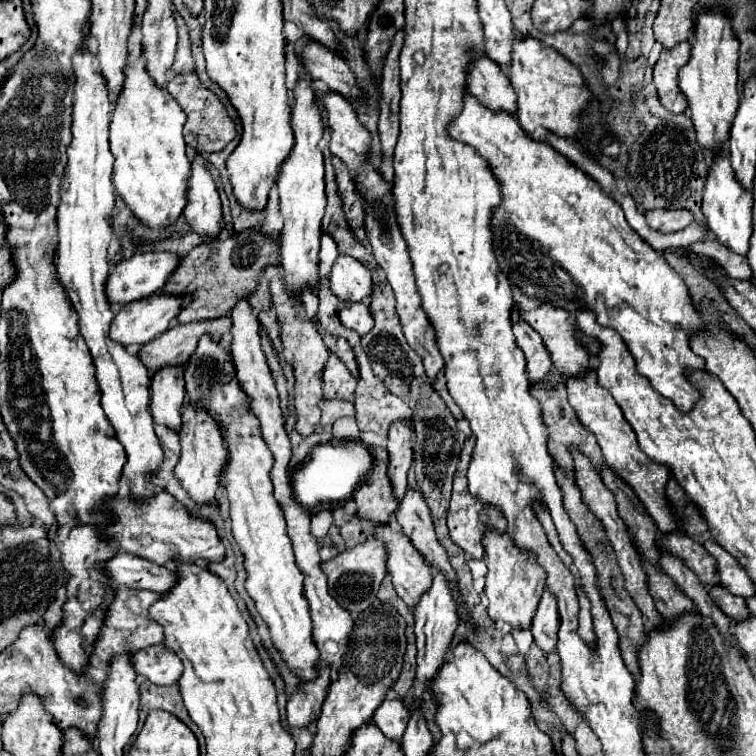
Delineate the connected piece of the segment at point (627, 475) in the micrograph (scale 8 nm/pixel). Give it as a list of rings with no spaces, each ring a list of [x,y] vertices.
[[[587,369],[583,375],[565,375],[565,387],[567,387],[569,403],[575,409],[579,423],[597,437],[597,443],[601,447],[601,453],[603,453],[607,467],[623,483],[631,485],[637,499],[645,505],[647,513],[653,517],[653,521],[657,523],[661,533],[675,531],[675,523],[671,521],[671,509],[667,509],[667,499],[663,497],[663,489],[665,489],[665,483],[669,479],[669,473],[667,473],[667,469],[663,469],[663,465],[655,465],[639,449],[639,445],[635,441],[635,431],[625,421],[621,407],[615,403],[611,393],[607,393],[607,389],[599,387],[595,369]]]

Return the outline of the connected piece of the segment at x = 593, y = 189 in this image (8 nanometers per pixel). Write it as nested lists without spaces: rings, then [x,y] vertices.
[[[471,93],[463,95],[463,109],[447,125],[451,139],[473,147],[487,163],[493,177],[501,187],[501,203],[491,213],[493,253],[499,261],[501,273],[521,289],[527,297],[537,297],[557,309],[569,313],[569,321],[579,311],[593,311],[597,323],[615,329],[629,353],[637,363],[637,371],[645,375],[653,389],[671,399],[683,413],[691,411],[701,399],[699,389],[691,383],[689,373],[705,369],[705,361],[691,351],[691,333],[703,329],[705,323],[699,317],[687,287],[665,263],[663,255],[651,249],[627,223],[623,209],[617,201],[607,197],[603,189],[587,173],[577,169],[567,157],[555,151],[545,141],[537,141],[519,127],[515,117],[507,111],[493,111],[479,103]]]

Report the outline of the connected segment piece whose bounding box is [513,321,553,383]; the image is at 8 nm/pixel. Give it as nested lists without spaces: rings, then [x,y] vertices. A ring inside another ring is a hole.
[[[519,321],[517,325],[513,325],[513,333],[517,337],[517,345],[523,349],[525,357],[527,357],[529,379],[533,383],[543,381],[549,375],[549,371],[553,369],[553,361],[551,361],[549,351],[543,345],[541,335],[525,321]]]

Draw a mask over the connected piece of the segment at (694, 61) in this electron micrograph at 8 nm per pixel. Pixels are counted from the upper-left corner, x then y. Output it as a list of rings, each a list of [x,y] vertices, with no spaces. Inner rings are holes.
[[[719,11],[701,13],[695,31],[697,31],[697,43],[691,49],[689,63],[679,71],[679,89],[689,103],[697,143],[705,145],[705,149],[717,155],[729,141],[729,131],[739,107],[739,89],[737,89],[739,41],[731,31],[729,19],[725,19]]]

